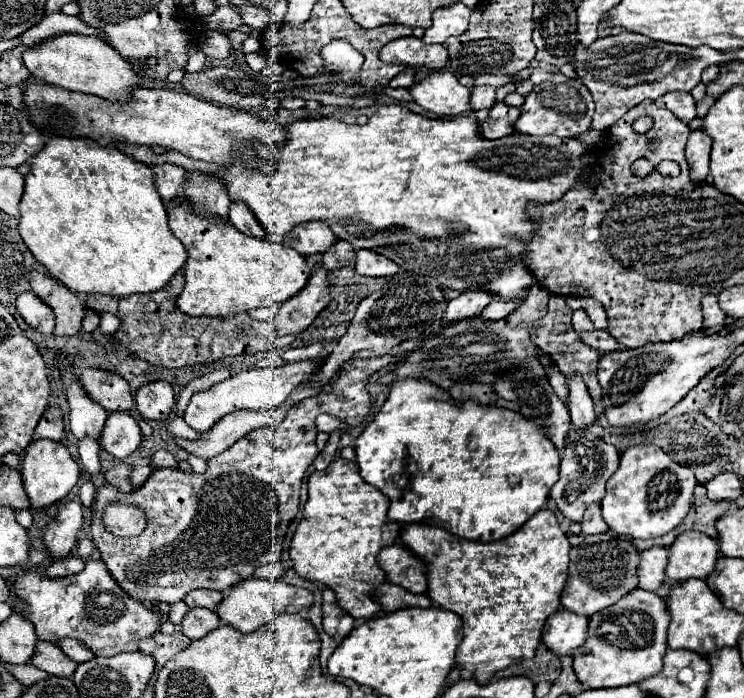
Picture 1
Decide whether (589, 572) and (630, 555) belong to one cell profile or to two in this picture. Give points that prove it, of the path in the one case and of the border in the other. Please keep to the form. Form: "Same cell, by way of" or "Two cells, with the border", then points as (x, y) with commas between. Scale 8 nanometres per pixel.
Same cell, by way of (599, 578)

